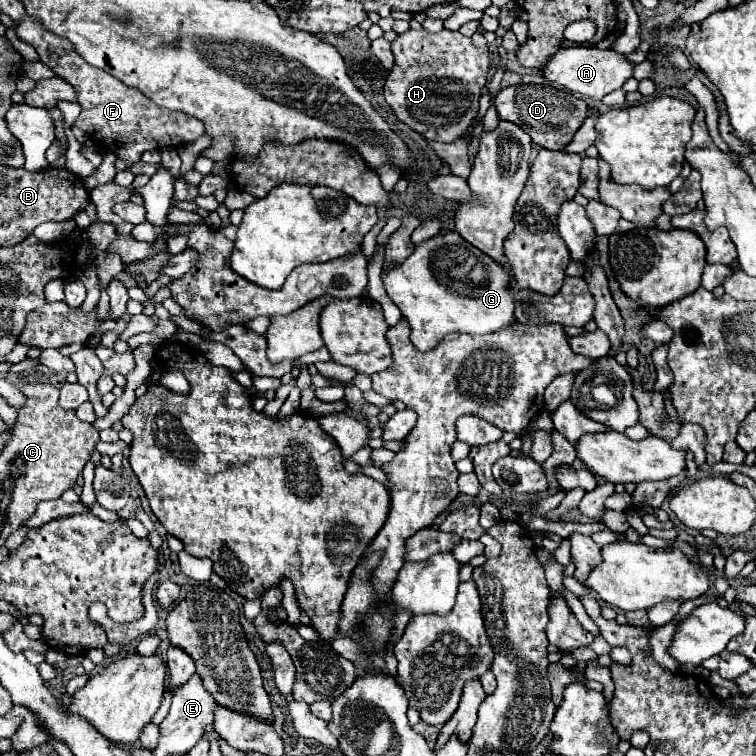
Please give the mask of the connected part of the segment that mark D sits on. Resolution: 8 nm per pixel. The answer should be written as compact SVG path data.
M510 85L496 95L494 103L500 119L520 125L534 143L554 151L564 149L588 117L588 105L582 99L552 85Z

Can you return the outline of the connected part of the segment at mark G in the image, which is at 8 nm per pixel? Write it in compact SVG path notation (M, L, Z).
M456 231L442 237L436 235L416 245L414 253L402 265L382 275L382 281L384 281L388 297L398 305L402 315L408 319L412 327L410 339L418 351L432 351L434 347L438 347L438 343L446 335L452 335L452 333L486 335L506 325L512 327L518 323L514 315L514 307L516 307L514 293L518 293L518 289L512 289L512 279L506 273L506 269L498 261L486 257L486 253L478 251L474 245L466 243Z

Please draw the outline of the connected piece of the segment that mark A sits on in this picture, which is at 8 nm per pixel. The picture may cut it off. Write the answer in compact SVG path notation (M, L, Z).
M576 45L576 47L570 47L570 49L558 51L548 61L548 65L542 69L542 73L548 81L566 87L574 95L590 97L590 99L598 101L606 93L610 93L614 89L620 89L634 75L634 67L636 67L636 63L628 61L628 57L624 53L618 53L614 49L598 49L594 45L590 45L590 47Z

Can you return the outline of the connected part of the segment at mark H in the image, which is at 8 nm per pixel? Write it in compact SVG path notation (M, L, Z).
M410 29L392 43L392 51L396 63L386 77L384 97L396 117L428 141L452 143L464 135L478 113L478 99L490 67L490 51L484 35L474 33L472 37L464 37L460 31L450 29L438 33Z

